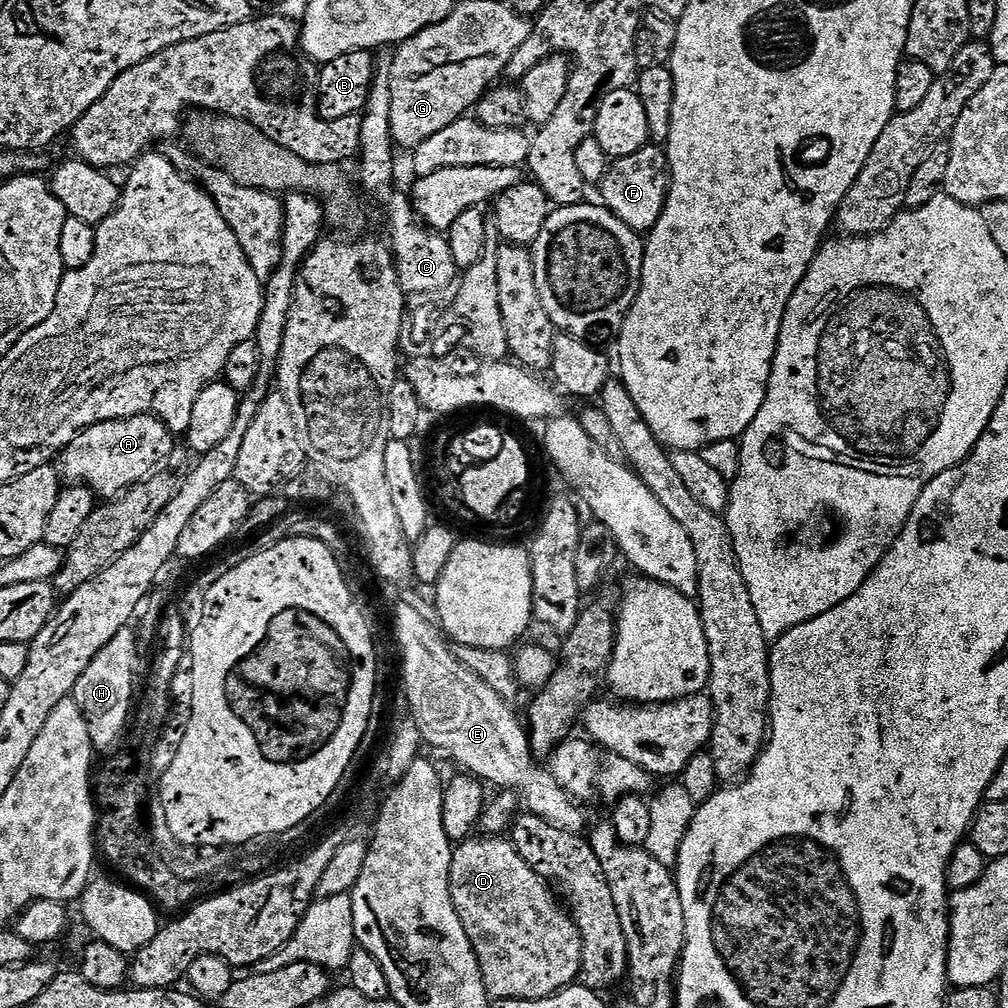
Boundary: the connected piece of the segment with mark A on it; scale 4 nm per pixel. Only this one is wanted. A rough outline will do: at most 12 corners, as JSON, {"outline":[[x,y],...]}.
{"outline":[[151,414],[82,429],[60,453],[69,485],[115,498],[172,453]]}

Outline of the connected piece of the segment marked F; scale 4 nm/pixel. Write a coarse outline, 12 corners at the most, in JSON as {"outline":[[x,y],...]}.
{"outline":[[661,145],[611,161],[599,199],[647,234],[662,218],[672,167]]}

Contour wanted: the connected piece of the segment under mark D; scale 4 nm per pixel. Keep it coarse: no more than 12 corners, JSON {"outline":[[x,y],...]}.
{"outline":[[498,836],[455,845],[450,894],[493,1001],[577,983],[582,938]]}

